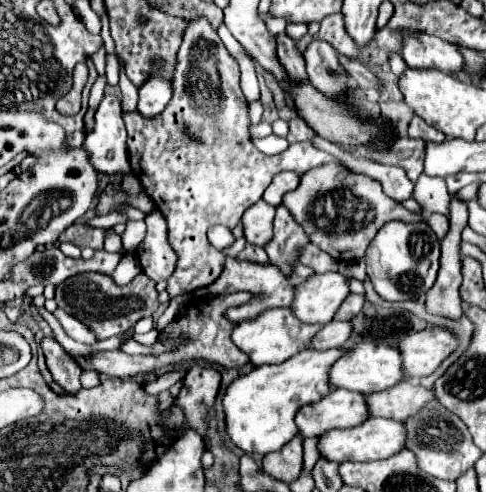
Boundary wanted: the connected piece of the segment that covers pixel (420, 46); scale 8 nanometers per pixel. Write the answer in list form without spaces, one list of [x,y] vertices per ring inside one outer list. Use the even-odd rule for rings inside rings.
[[[426,32],[404,34],[400,56],[410,68],[438,68],[448,74],[464,68],[464,58],[454,44]]]

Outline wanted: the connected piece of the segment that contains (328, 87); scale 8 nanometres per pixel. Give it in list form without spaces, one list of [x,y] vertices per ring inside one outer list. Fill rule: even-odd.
[[[312,40],[304,52],[304,60],[312,86],[316,86],[330,98],[340,98],[346,92],[350,80],[344,74],[334,48],[328,42]]]

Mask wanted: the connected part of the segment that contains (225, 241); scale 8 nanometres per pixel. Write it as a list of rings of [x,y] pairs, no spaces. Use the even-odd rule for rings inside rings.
[[[223,225],[212,226],[208,230],[208,240],[218,250],[226,250],[234,244],[234,236],[232,236],[231,230]]]

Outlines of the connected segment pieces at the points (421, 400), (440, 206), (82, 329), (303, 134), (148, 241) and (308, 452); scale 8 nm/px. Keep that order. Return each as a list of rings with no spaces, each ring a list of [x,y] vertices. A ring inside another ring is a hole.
[[[400,382],[386,392],[372,392],[366,396],[366,404],[370,404],[370,416],[382,416],[390,420],[406,420],[430,400],[434,400],[434,392],[416,382]]]
[[[422,174],[418,178],[412,196],[424,206],[424,212],[446,214],[446,208],[450,204],[450,194],[448,194],[446,182],[438,180],[438,178],[430,178],[426,174]]]
[[[60,308],[54,310],[54,316],[56,316],[58,322],[62,324],[64,332],[66,332],[70,338],[74,338],[76,342],[82,342],[82,344],[94,344],[94,342],[96,342],[96,336],[94,336],[82,322],[78,322],[74,316],[62,312]]]
[[[294,116],[294,118],[290,118],[290,132],[288,132],[288,142],[302,142],[302,140],[306,140],[306,142],[312,142],[312,138],[316,136],[314,132],[312,132],[312,128],[300,118],[300,116]]]
[[[154,210],[146,216],[146,226],[146,238],[138,246],[136,256],[144,268],[148,266],[148,276],[154,282],[166,280],[176,266],[176,252],[166,240],[166,220],[158,210]]]
[[[306,438],[306,440],[304,440],[304,472],[306,472],[306,474],[312,472],[316,460],[320,458],[316,446],[312,446],[312,444],[316,444],[316,442],[318,442],[318,438]]]

